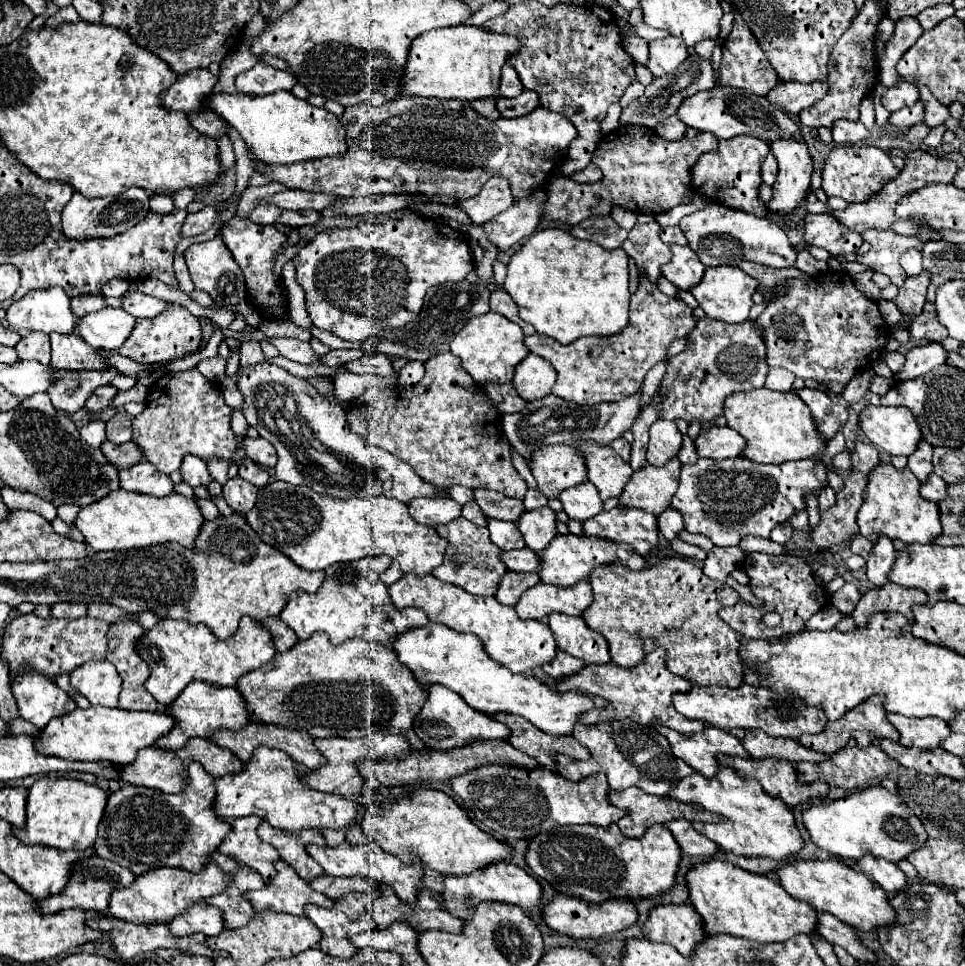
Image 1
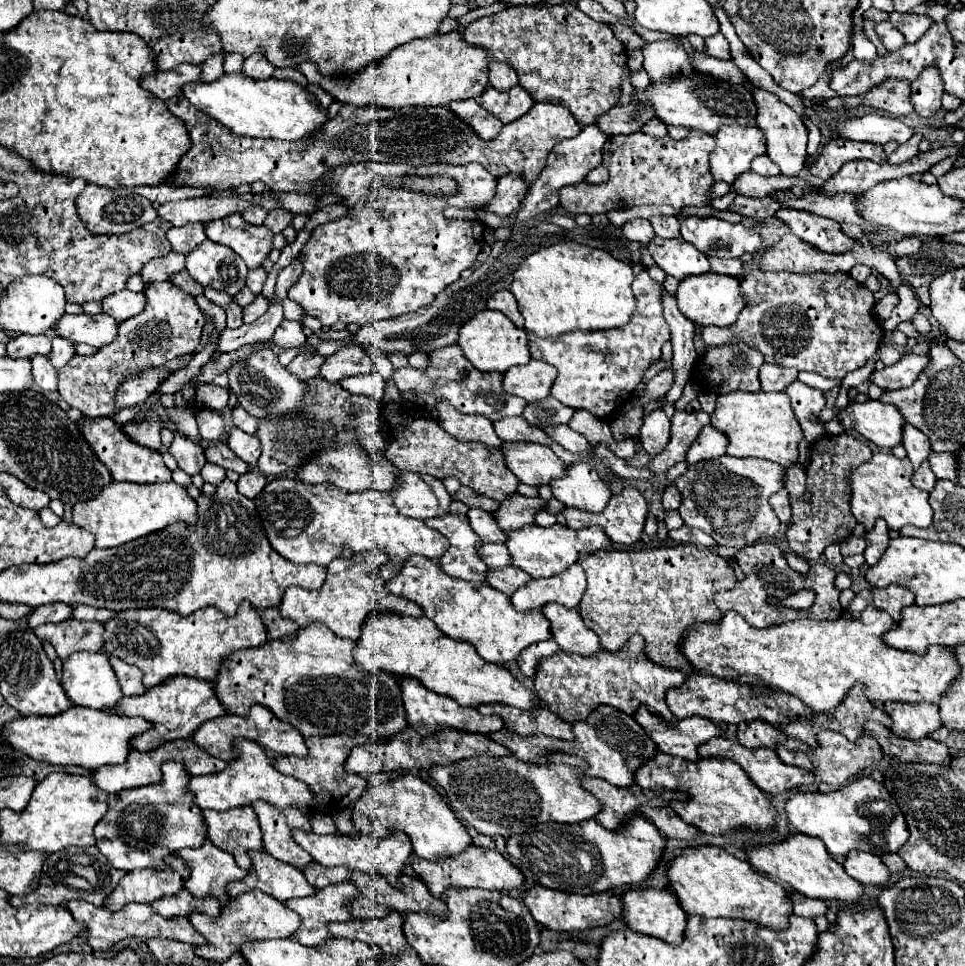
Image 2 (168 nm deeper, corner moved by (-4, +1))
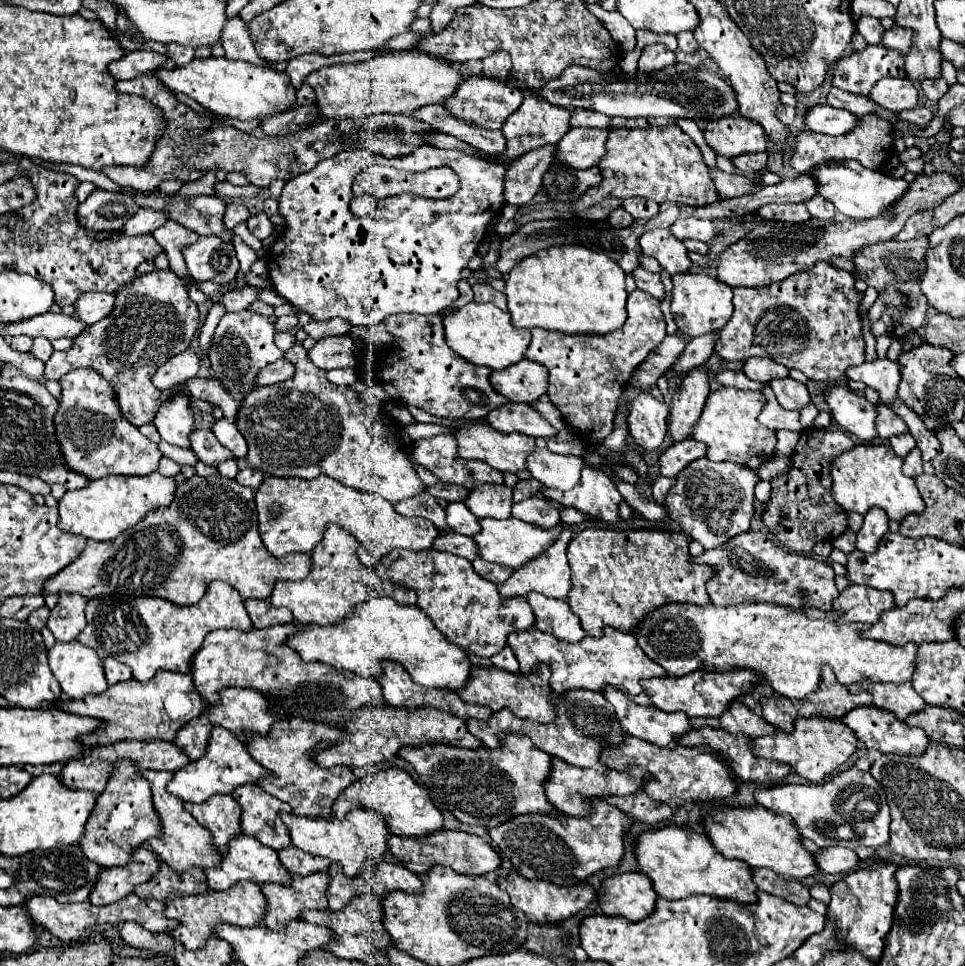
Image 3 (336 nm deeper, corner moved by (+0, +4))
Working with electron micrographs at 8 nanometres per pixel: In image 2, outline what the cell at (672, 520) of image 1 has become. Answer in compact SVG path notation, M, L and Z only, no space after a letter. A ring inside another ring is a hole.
M669 484L665 490L663 490L663 508L665 510L677 510L681 504L681 494L679 490L675 488L675 484Z

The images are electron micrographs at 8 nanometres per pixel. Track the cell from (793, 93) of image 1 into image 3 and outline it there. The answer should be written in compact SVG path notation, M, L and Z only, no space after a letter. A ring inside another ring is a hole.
M867 45L863 51L839 59L831 83L849 93L869 95L879 79L899 77L899 73L903 77L903 63L905 55L899 55L899 51L887 51L887 47L881 45Z

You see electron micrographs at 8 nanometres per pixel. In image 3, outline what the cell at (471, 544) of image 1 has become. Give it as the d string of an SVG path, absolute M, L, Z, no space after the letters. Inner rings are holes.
M431 493L417 495L415 499L407 499L395 505L395 511L405 517L425 517L429 519L439 531L449 533L449 525L445 521L445 509L437 503L437 499Z

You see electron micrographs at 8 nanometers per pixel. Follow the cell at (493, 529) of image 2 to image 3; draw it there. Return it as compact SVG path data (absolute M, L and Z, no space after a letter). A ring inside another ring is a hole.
M449 503L447 511L447 523L455 533L461 535L477 535L479 531L479 519L469 511L469 507L465 507L465 503Z

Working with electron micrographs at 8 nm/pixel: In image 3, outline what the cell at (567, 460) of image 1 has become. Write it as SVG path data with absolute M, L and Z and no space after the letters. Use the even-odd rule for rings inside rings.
M473 423L473 425L465 425L457 431L455 435L457 443L459 443L459 455L465 457L465 459L481 459L485 463L489 463L493 469L505 473L505 471L511 471L511 473L517 473L517 471L523 471L527 469L525 467L525 459L535 451L537 443L535 439L531 439L529 435L517 435L517 433L501 433L493 427L489 427L489 423Z

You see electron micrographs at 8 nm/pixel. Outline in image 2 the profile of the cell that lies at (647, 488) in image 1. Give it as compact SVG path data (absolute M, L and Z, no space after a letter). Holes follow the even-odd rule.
M675 410L673 418L671 418L671 440L665 446L665 450L657 456L653 456L649 468L657 474L657 478L653 480L653 484L663 490L665 486L669 486L669 482L665 480L665 472L685 460L685 452L689 450L689 446L695 442L695 438L699 436L701 428L709 422L709 414L699 410L699 412L687 412L687 410Z

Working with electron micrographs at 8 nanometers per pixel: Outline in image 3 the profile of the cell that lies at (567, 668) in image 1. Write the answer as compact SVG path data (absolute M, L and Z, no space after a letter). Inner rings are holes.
M505 647L505 649L499 651L497 655L493 655L491 661L493 661L493 665L499 667L499 669L505 669L505 671L515 673L515 675L519 673L519 663L517 663L517 659L515 659L515 655L513 655L513 651L511 651L509 647Z

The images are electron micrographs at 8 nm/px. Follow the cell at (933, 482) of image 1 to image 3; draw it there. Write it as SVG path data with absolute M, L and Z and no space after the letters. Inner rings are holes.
M913 449L913 451L905 457L903 473L905 473L907 477L913 477L913 479L923 473L923 461L921 461L921 451L919 451L919 449Z

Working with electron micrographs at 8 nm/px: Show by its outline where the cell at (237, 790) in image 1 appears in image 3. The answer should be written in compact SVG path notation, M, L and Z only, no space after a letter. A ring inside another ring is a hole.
M213 727L209 745L207 745L207 753L199 761L191 761L187 767L177 771L175 777L167 785L167 791L183 801L203 803L213 795L233 793L237 787L241 787L245 783L255 785L261 779L271 777L271 775L273 773L269 773L265 767L261 767L257 761L253 761L253 757L249 757L247 747L231 731L227 731L225 727Z

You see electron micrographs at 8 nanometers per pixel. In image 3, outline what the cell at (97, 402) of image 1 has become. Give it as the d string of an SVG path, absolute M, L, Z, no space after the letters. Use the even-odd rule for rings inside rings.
M191 349L183 351L181 355L175 355L173 359L169 359L169 363L161 365L159 371L155 371L153 375L153 385L157 389L171 389L177 383L185 383L189 379L193 379L199 371L199 355L193 353Z

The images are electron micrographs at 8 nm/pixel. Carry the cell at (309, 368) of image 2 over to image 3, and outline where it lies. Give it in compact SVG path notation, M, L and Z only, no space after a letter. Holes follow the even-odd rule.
M281 357L275 363L271 363L269 367L265 367L259 375L257 375L257 383L259 385L273 385L273 383L281 383L285 379L291 379L295 373L295 365L289 363L289 359Z

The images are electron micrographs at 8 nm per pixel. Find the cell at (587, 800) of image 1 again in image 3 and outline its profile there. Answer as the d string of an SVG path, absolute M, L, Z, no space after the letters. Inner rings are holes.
M505 735L503 745L499 749L461 749L461 747L447 747L447 745L433 745L433 747L405 747L399 751L399 757L409 761L417 771L423 787L433 797L433 803L441 811L453 813L465 825L479 825L485 829L497 827L507 823L513 815L523 813L559 813L545 795L545 779L549 779L549 771L553 769L553 757L545 751L537 749L533 741L525 735Z

